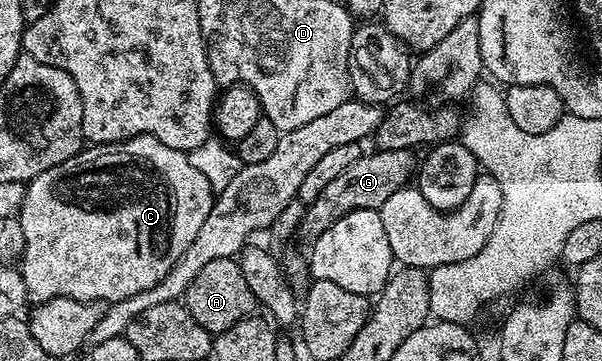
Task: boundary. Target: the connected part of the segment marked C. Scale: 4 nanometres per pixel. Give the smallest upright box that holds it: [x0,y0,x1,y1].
[18,137,214,303]

